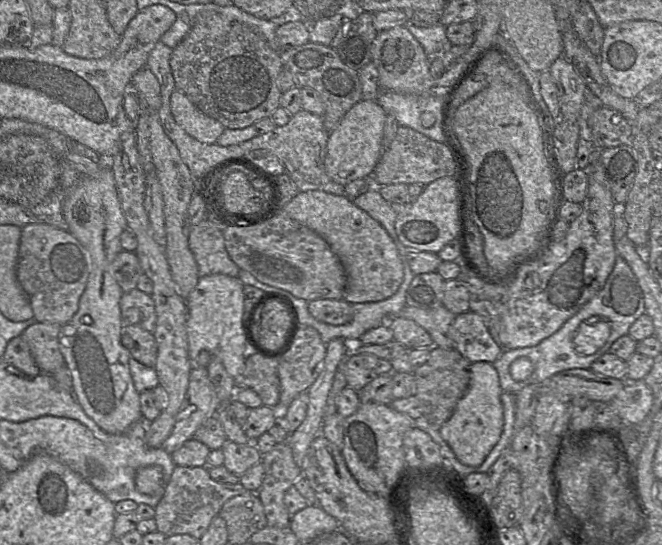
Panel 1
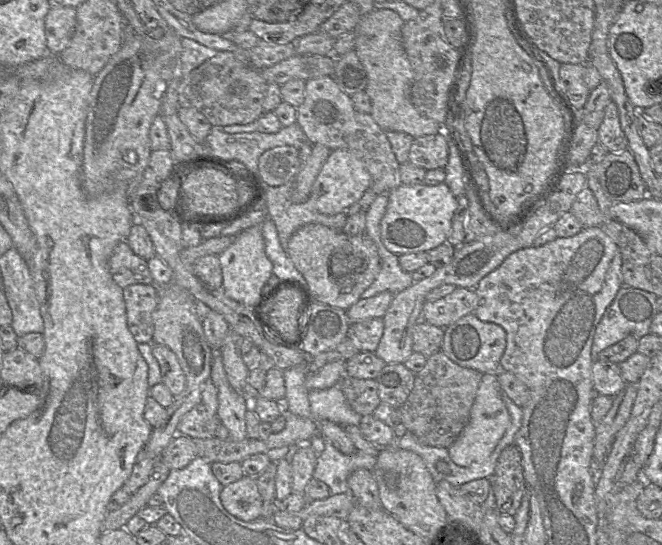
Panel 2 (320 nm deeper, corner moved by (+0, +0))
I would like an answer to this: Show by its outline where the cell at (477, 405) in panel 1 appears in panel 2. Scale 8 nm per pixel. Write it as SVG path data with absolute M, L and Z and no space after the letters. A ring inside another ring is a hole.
M497 373L482 374L469 420L459 437L447 448L451 460L461 467L481 464L492 454L510 423L510 414L503 400L502 388L499 384Z

